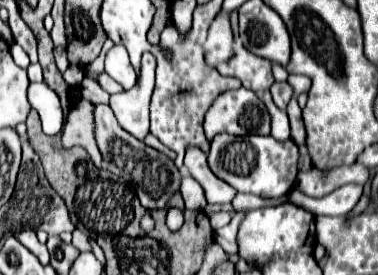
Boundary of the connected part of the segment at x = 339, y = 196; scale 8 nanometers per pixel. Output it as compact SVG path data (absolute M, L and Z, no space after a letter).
M346 185L340 187L324 197L308 197L298 189L292 189L288 195L288 201L296 203L298 207L304 207L308 211L312 211L314 215L346 215L348 211L354 209L354 205L358 203L362 195L362 185Z

